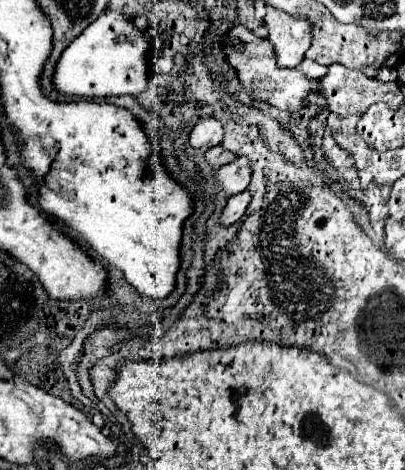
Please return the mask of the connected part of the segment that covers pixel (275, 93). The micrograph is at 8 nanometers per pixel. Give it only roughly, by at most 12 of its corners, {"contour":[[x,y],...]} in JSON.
{"contour":[[244,25],[224,37],[228,63],[248,95],[300,111],[320,89],[278,67],[268,39]]}

